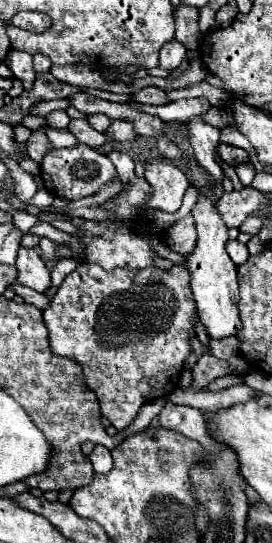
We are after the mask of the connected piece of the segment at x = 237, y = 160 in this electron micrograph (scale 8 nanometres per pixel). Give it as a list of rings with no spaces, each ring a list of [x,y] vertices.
[[[219,144],[219,146],[217,146],[217,152],[219,152],[219,156],[223,158],[223,162],[227,162],[227,164],[231,164],[231,166],[247,164],[247,162],[249,162],[247,152],[241,150],[241,148],[233,148],[233,146],[227,146],[227,144]]]

